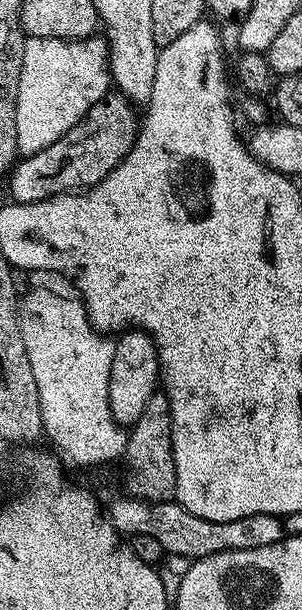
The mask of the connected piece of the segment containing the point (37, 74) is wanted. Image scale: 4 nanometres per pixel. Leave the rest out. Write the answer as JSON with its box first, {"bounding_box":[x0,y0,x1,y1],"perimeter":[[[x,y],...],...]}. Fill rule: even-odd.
{"bounding_box":[16,36,111,158],"perimeter":[[[101,36],[88,37],[84,41],[27,37],[24,67],[20,71],[20,87],[16,95],[16,143],[19,154],[27,158],[36,151],[44,151],[44,147],[52,147],[52,143],[61,139],[111,89],[110,51]]]}

